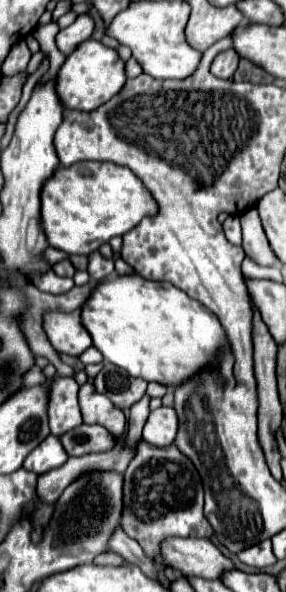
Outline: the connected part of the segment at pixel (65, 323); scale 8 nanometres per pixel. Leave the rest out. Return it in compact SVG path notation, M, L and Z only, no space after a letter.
M80 311L66 313L46 313L44 329L54 349L72 357L80 357L88 347L92 347L90 333L80 323Z

